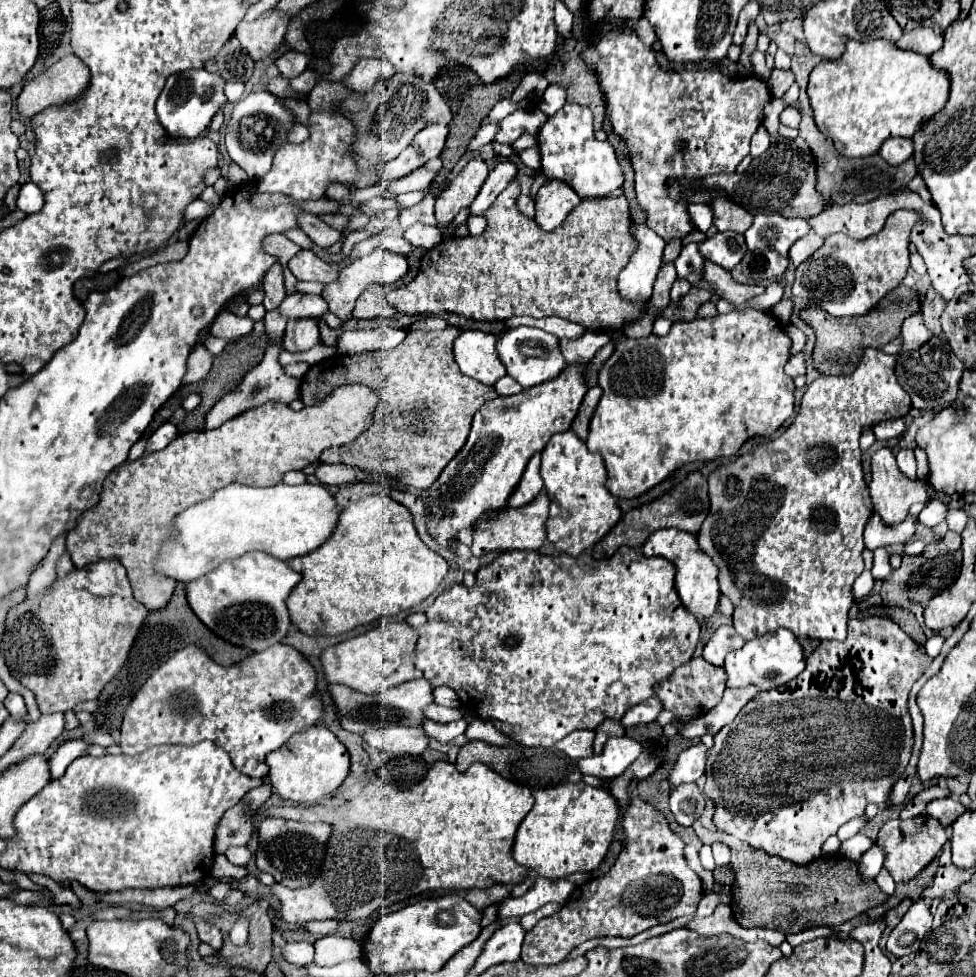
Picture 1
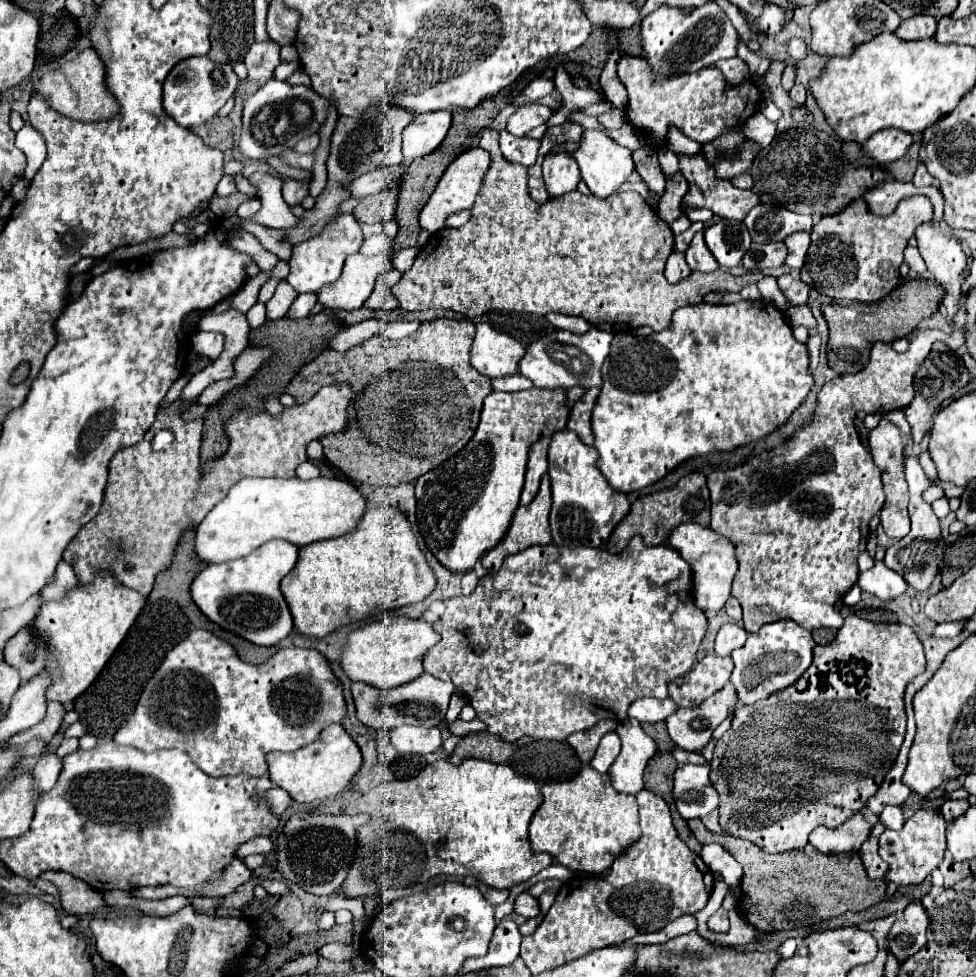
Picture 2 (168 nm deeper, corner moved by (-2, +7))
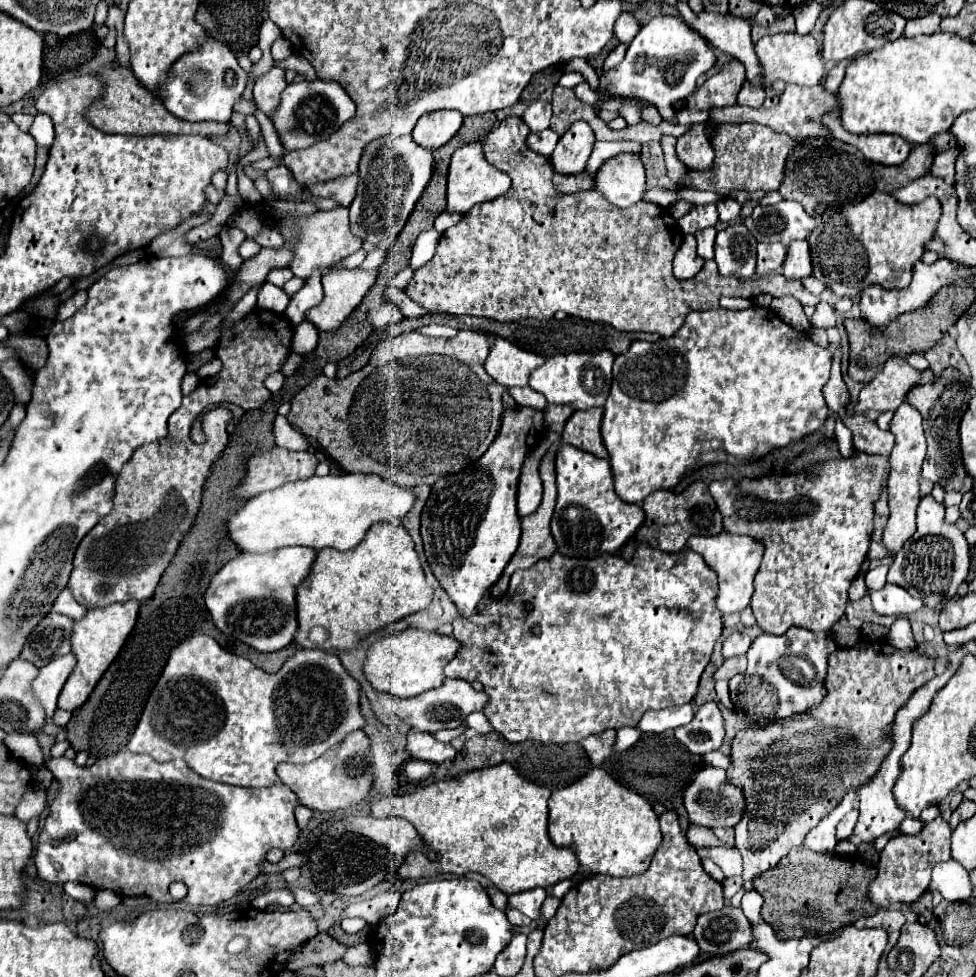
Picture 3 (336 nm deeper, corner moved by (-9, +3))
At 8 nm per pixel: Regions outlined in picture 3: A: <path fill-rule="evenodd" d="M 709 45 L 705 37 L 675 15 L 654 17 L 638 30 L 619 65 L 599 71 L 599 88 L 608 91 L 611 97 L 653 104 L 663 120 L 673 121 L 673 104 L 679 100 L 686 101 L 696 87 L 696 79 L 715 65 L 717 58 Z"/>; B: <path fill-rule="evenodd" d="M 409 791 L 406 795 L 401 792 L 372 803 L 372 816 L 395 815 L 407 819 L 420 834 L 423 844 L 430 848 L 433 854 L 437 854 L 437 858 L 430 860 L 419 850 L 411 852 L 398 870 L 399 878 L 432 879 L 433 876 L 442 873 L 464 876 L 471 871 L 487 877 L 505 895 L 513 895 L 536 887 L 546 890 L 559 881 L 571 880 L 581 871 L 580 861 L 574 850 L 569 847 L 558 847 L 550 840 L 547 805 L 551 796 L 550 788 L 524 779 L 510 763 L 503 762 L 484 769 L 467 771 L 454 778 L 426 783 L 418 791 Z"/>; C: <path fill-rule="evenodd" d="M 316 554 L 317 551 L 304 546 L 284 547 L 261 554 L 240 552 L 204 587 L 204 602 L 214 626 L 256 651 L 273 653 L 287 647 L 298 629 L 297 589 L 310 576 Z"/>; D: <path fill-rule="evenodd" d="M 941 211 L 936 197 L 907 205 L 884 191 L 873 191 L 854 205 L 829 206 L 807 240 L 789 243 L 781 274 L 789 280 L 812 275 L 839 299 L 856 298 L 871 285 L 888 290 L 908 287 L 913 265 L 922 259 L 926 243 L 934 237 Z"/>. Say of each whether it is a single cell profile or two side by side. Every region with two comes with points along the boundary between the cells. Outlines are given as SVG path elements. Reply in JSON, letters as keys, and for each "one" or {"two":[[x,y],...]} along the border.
{"A":"one","B":"one","C":"one","D":{"two":[[807,240],[810,257],[812,274]]}}

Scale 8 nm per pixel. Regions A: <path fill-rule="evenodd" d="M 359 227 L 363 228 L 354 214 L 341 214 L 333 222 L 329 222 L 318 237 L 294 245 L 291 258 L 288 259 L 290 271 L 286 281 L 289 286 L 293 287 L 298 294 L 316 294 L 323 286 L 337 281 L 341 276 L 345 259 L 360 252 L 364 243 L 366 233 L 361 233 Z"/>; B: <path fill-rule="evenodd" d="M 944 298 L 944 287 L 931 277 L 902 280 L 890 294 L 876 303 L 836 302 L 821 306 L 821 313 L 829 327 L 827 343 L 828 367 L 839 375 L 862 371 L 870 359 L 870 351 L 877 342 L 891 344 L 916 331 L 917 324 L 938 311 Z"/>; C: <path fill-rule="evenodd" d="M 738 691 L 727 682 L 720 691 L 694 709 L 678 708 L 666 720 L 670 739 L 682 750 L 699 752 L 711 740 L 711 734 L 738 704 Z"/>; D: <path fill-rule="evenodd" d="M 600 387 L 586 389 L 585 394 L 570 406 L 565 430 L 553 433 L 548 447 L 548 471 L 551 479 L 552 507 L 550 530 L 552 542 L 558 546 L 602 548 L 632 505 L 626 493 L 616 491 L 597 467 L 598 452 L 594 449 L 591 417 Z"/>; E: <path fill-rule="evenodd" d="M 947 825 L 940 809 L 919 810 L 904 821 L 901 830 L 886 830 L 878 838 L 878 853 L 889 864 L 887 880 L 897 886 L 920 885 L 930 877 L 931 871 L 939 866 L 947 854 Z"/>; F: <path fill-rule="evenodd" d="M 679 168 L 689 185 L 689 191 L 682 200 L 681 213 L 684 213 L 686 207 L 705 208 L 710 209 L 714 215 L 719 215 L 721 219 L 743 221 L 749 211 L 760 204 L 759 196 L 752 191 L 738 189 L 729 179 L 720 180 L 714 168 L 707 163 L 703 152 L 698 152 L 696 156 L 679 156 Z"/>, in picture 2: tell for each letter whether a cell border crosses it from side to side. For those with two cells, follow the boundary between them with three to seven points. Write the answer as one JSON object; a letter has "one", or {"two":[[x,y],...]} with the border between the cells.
{"A":"one","B":"one","C":"one","D":{"two":[[566,428],[572,430],[583,442],[593,446]]},"E":"one","F":"one"}

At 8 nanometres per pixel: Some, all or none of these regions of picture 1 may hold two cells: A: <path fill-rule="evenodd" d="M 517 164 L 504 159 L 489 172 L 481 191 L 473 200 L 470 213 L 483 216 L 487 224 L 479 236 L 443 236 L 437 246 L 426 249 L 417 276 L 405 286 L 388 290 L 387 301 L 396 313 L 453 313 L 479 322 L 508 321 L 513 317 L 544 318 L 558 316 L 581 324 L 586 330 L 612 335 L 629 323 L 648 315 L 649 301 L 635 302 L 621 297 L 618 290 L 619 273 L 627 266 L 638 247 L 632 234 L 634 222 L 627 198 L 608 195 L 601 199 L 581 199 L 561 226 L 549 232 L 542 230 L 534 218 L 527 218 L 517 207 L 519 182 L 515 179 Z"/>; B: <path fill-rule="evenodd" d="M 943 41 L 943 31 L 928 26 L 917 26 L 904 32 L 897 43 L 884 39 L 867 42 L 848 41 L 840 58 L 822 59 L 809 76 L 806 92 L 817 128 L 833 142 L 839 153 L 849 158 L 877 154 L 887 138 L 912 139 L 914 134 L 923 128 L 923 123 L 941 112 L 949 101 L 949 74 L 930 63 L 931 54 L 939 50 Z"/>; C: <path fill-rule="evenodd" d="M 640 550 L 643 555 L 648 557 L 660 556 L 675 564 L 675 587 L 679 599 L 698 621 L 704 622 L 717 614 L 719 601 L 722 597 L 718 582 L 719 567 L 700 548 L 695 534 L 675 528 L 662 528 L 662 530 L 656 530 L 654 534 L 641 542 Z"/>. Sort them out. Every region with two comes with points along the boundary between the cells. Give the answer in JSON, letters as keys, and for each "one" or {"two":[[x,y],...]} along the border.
{"A":{"two":[[514,179],[483,211],[483,215]]},"B":{"two":[[896,43],[900,49],[908,49],[929,57]]},"C":"one"}

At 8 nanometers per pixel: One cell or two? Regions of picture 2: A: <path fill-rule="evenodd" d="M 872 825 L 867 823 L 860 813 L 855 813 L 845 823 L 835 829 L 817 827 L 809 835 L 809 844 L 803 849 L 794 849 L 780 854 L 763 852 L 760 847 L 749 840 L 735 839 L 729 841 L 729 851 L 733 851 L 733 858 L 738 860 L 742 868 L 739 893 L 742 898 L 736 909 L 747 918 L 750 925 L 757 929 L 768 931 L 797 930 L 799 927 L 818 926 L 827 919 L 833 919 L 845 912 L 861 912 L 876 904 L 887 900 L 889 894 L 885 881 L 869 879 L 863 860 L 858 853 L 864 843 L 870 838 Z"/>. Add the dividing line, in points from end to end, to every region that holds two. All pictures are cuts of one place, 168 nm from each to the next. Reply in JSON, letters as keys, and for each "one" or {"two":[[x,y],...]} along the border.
{"A":{"two":[[809,844],[826,853],[838,853],[848,850],[858,851]]}}

